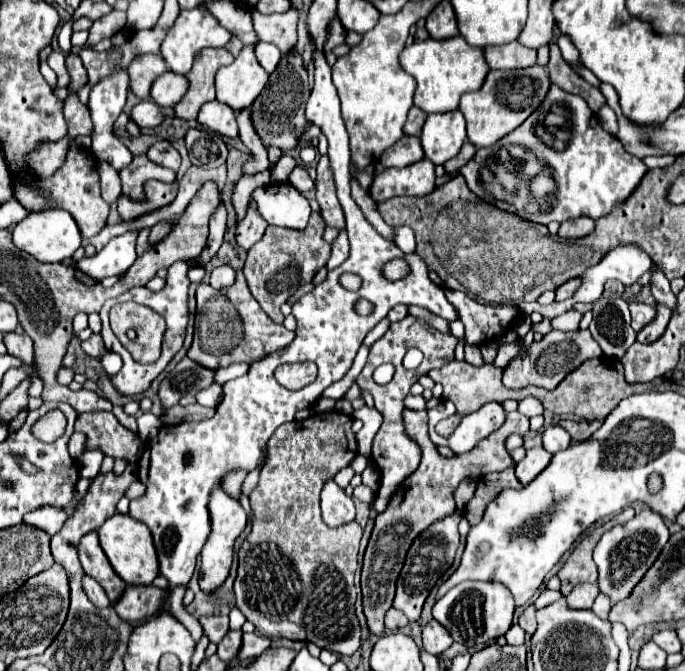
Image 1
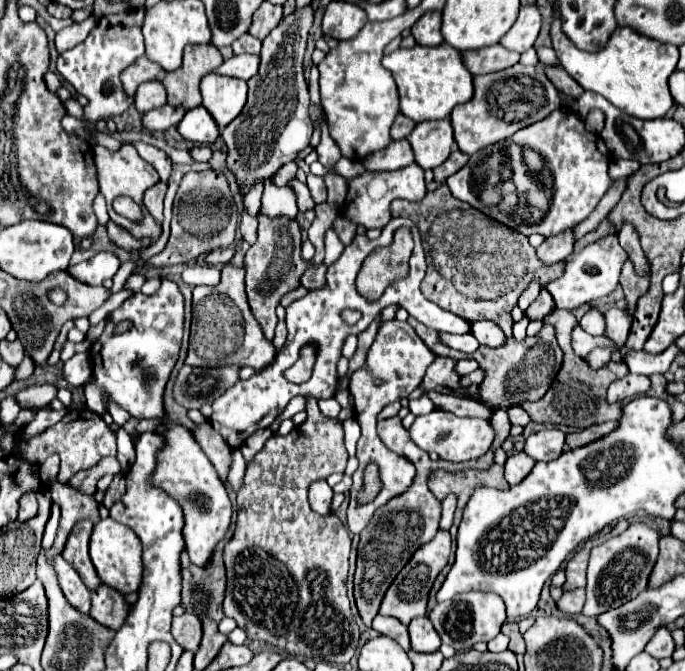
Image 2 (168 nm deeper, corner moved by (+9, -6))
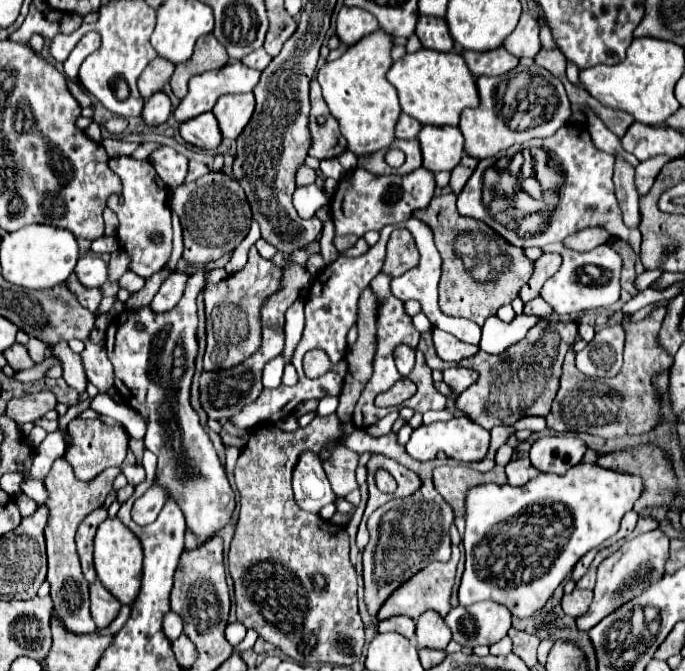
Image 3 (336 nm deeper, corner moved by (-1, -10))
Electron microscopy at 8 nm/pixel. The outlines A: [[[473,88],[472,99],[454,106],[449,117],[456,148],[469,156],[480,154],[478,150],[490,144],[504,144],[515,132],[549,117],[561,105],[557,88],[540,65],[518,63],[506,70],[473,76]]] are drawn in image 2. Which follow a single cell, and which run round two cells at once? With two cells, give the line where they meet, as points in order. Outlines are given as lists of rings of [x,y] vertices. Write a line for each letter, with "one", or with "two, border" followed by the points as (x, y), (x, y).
A: one

